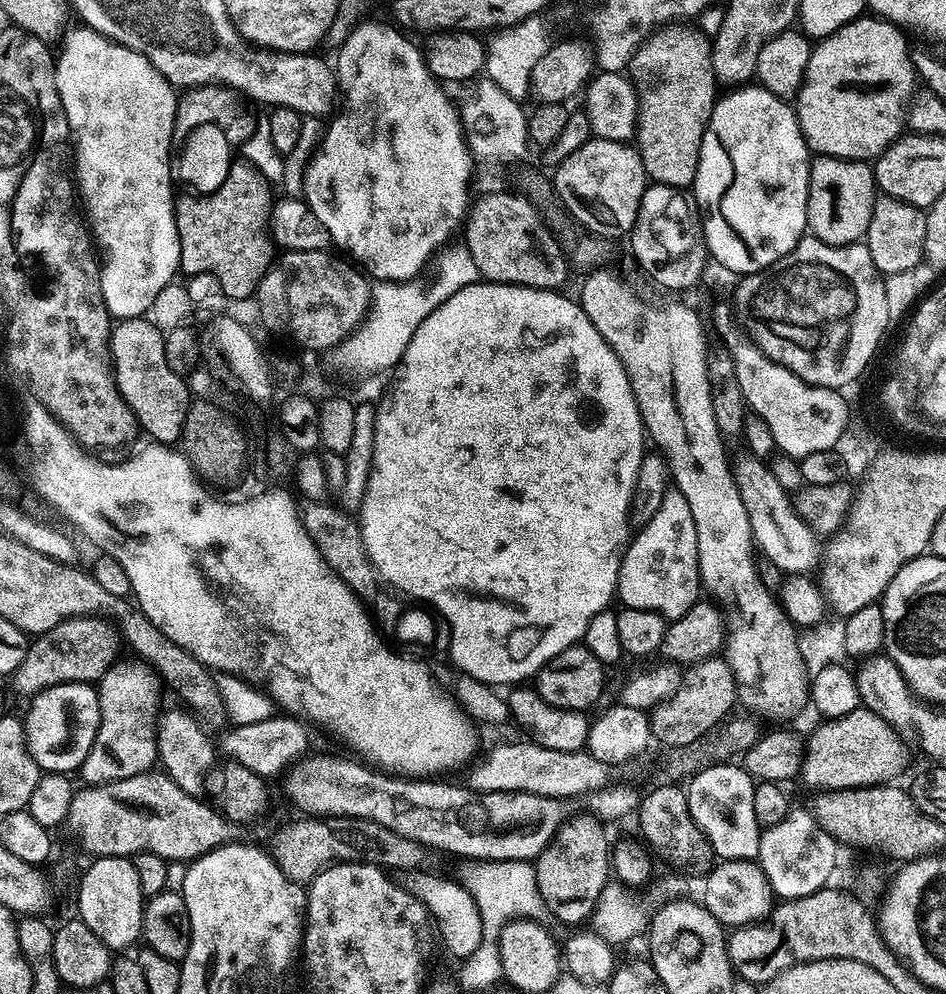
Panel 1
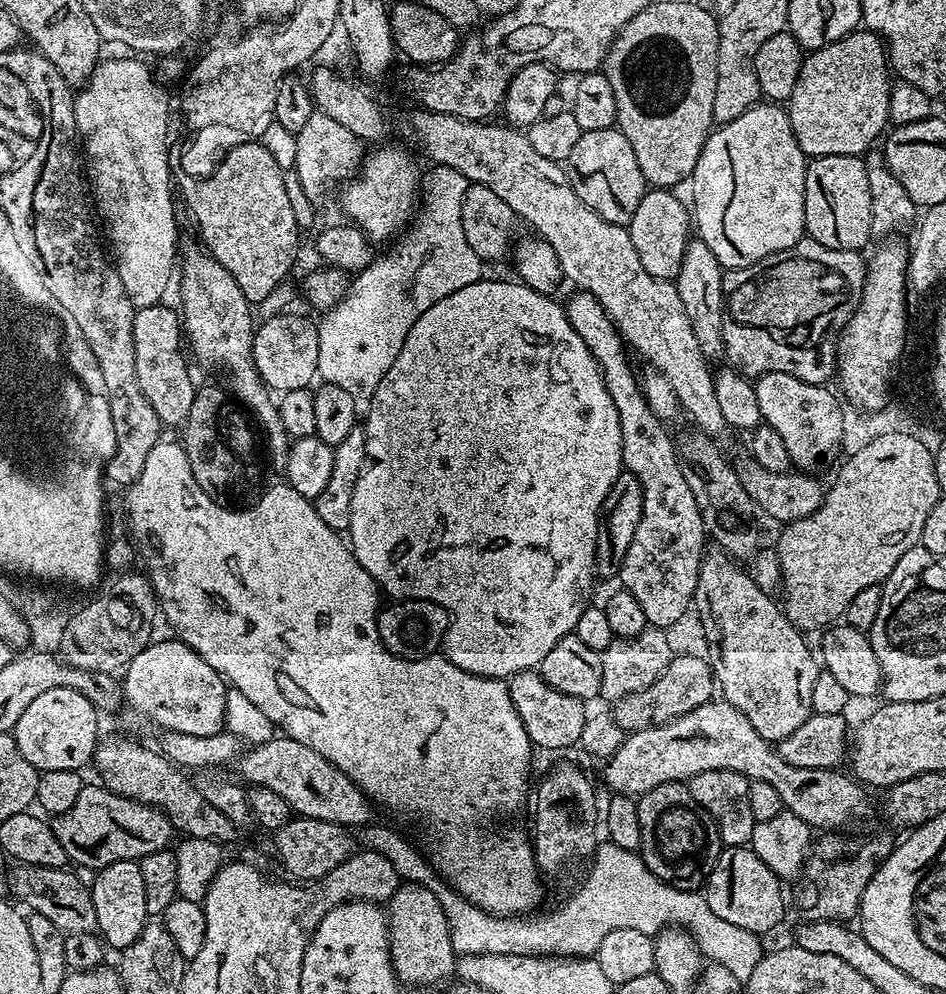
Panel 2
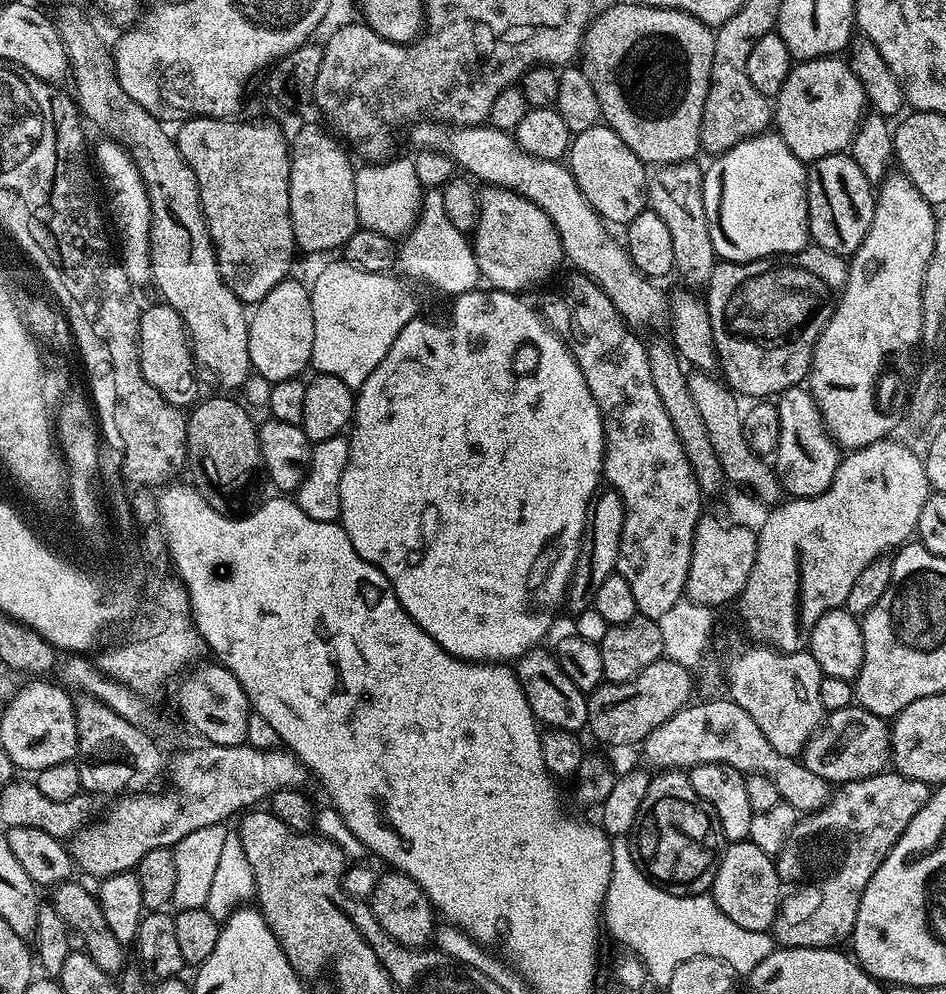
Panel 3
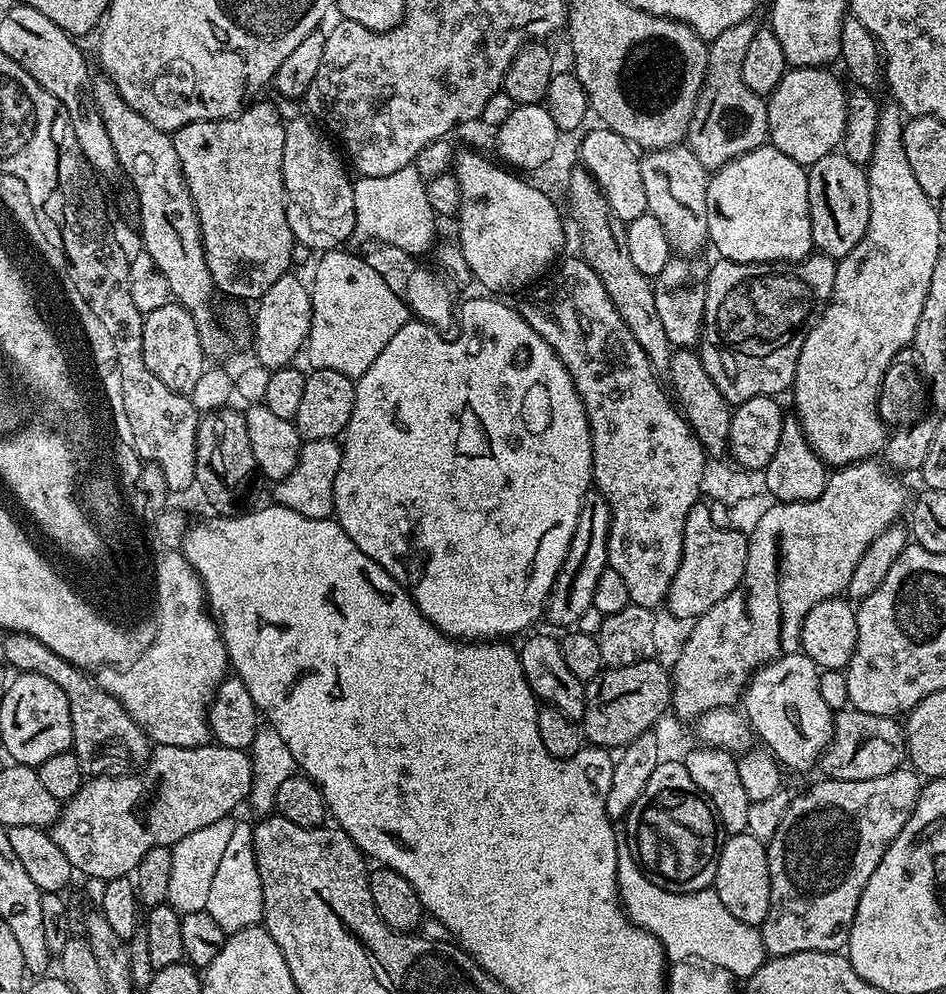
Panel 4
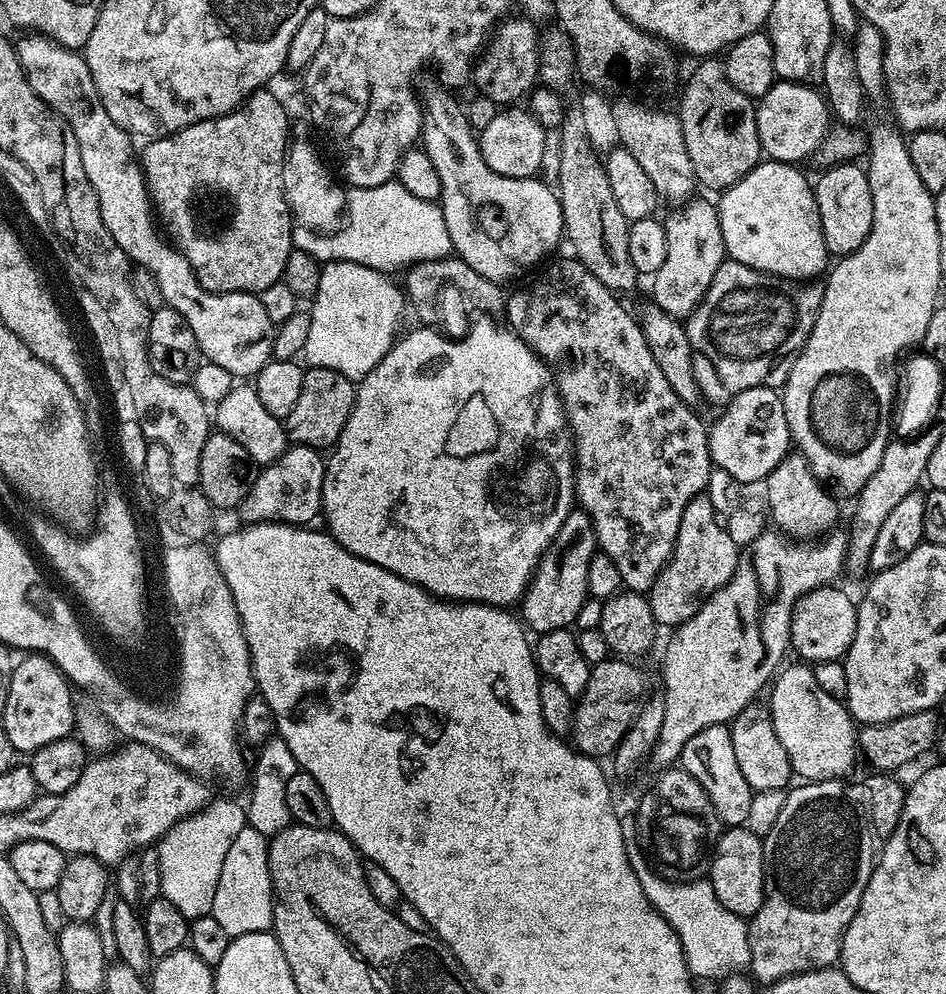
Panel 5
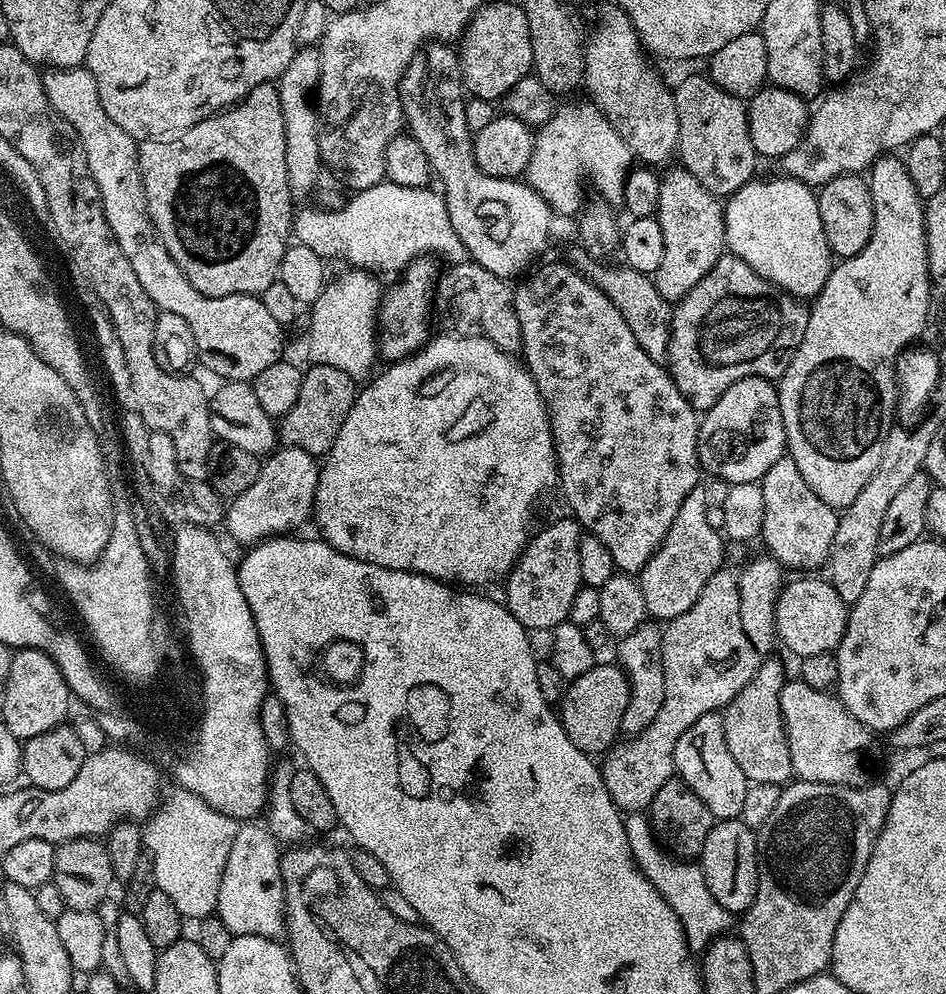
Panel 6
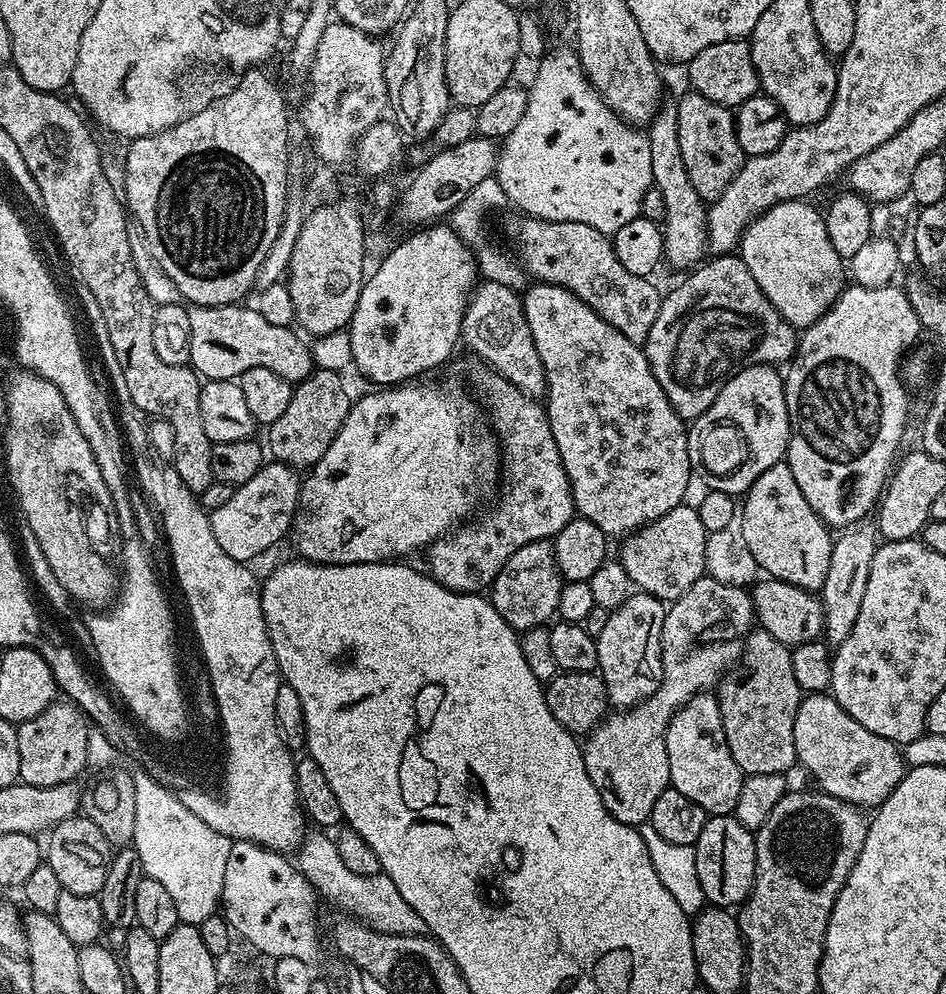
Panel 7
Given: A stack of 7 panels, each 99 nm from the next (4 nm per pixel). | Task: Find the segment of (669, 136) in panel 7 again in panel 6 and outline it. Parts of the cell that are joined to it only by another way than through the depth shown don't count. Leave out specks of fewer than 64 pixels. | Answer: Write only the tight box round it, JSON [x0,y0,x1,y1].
[654,166,726,302]

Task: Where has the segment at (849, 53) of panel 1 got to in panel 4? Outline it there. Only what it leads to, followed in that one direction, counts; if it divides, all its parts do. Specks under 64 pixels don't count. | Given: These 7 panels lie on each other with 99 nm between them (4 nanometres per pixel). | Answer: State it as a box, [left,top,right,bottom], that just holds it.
[767,67,848,166]

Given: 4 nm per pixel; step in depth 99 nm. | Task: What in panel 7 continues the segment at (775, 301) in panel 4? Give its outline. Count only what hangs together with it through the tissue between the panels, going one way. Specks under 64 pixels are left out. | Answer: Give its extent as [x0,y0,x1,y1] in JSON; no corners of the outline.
[642,254,798,422]

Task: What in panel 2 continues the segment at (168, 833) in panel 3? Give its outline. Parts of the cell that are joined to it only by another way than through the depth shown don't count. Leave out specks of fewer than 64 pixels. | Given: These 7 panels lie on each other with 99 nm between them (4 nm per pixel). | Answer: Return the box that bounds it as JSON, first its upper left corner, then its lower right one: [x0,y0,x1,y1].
[239,734,374,826]

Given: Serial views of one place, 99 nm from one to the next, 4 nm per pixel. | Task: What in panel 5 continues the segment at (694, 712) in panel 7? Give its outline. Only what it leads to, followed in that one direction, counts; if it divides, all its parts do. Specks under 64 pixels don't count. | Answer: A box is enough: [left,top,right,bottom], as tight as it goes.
[678,724,752,826]

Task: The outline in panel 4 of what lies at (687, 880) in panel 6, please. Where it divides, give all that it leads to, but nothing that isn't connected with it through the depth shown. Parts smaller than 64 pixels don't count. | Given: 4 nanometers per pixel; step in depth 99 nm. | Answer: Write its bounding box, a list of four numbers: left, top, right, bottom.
[616,835,766,978]

